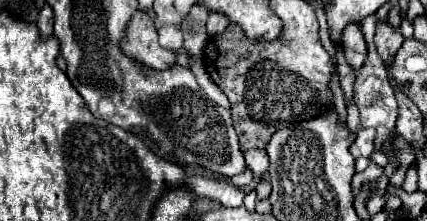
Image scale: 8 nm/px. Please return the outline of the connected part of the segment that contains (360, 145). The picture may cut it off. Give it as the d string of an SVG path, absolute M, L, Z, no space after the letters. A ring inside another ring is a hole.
M363 128L361 132L357 132L357 138L355 138L353 146L349 148L349 152L351 152L355 158L359 158L359 156L371 158L371 152L373 152L373 140L375 140L375 130Z

